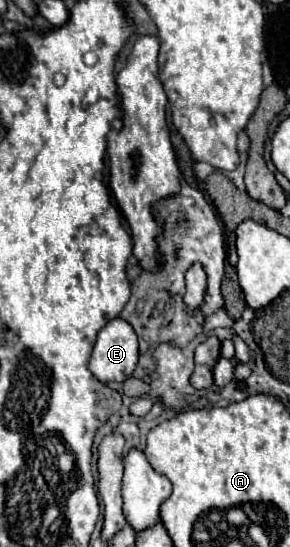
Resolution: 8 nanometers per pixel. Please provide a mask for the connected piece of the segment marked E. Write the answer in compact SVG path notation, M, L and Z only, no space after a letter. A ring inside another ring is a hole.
M117 316L101 328L89 360L89 370L103 382L123 382L133 374L137 358L137 334L127 320Z

